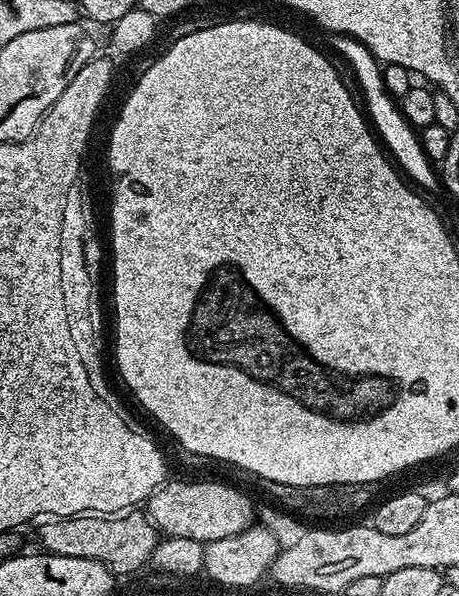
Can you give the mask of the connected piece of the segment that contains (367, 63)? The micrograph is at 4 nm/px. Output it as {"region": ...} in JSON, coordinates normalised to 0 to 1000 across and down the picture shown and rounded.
{"region":[[[723,57],[719,65],[728,86],[747,92],[769,116],[791,159],[793,168],[789,166],[789,171],[802,205],[808,208],[810,218],[817,220],[832,245],[863,273],[863,279],[915,319],[924,322],[959,319],[961,304],[954,289],[924,257],[924,250],[913,237],[911,221],[880,196],[876,181],[863,173],[863,168],[852,164],[852,159],[839,149],[834,117],[824,99],[817,97],[817,92],[810,91],[800,77],[786,76],[773,64],[760,64],[756,59]]]}

